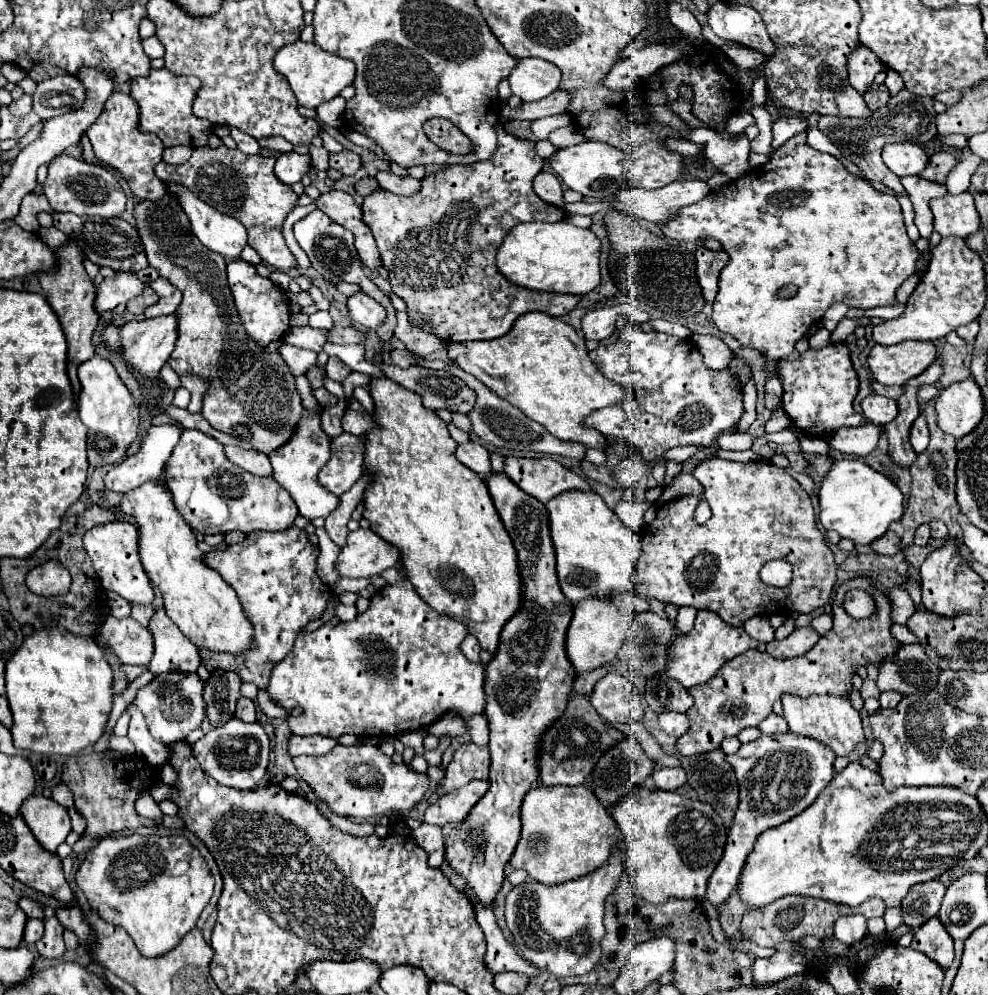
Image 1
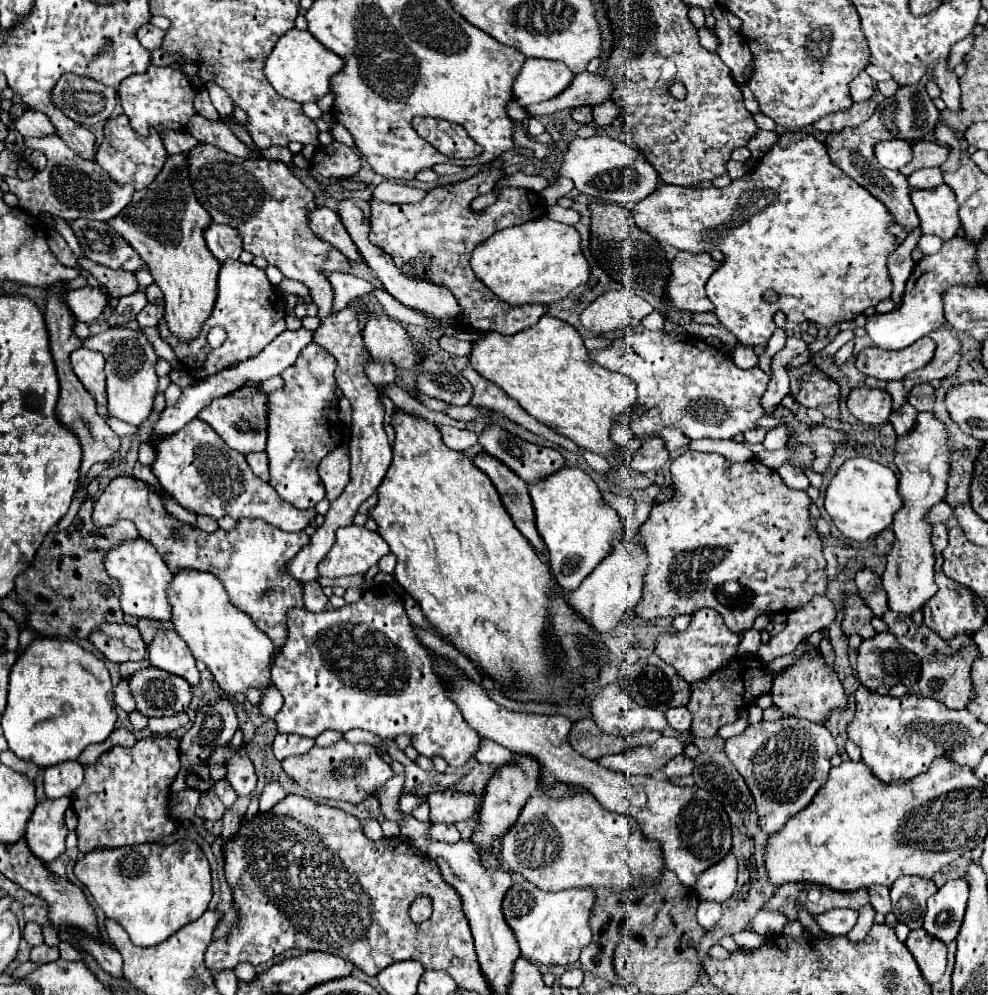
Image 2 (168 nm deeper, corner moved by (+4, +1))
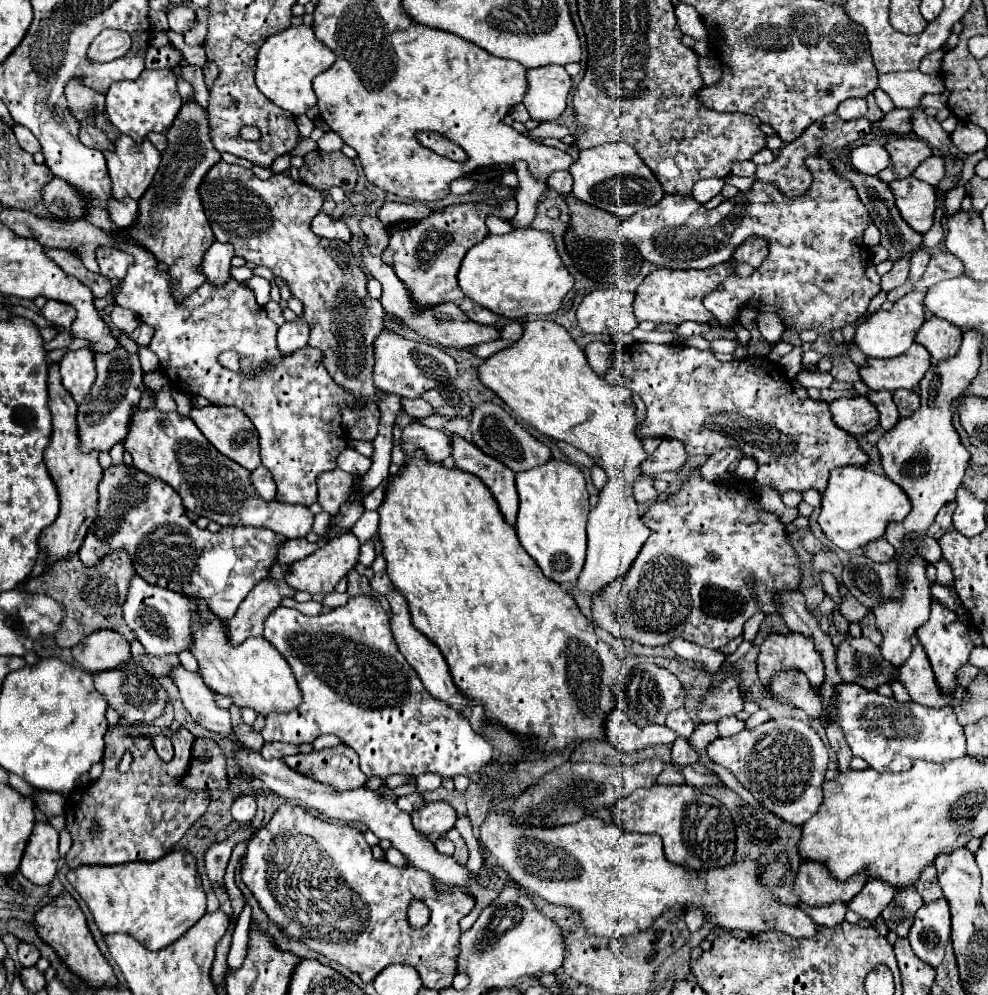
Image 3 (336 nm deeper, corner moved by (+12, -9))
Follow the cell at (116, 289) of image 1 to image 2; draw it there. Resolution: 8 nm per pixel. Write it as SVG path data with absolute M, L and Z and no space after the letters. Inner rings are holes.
M84 286L78 290L70 290L66 294L66 302L72 310L72 314L80 320L80 322L94 322L104 306L108 304L108 292L100 286L92 288L92 286Z

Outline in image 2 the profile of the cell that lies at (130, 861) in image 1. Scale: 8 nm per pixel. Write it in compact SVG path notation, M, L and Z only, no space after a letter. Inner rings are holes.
M192 840L96 848L76 862L74 874L90 890L106 918L120 922L136 946L162 944L182 926L200 918L212 898L210 864Z

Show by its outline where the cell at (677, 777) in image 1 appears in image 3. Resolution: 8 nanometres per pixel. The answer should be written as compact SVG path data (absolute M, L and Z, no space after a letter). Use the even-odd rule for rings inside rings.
M678 738L674 744L672 744L672 760L676 766L684 768L684 766L690 766L698 760L698 752L690 746L688 738Z

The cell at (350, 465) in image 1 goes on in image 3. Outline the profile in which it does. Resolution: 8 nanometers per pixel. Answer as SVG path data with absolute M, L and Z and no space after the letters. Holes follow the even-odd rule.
M340 468L318 476L318 504L330 516L336 516L354 486L354 478Z

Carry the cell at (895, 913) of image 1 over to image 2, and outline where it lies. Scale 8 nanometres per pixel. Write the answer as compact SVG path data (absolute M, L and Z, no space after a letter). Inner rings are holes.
M870 886L870 900L872 900L872 908L880 914L890 914L890 896L888 896L888 888L886 886Z

